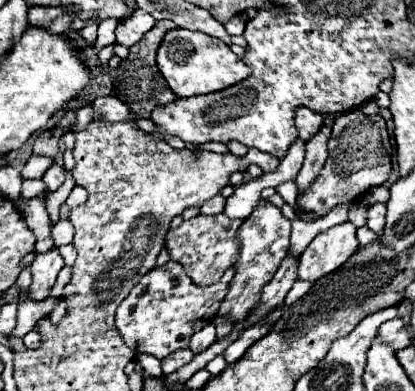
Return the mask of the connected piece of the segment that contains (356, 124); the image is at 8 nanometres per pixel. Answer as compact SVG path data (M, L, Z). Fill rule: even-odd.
M360 110L342 112L336 116L328 142L328 160L316 180L298 194L296 216L312 212L314 218L326 216L332 208L358 200L364 192L388 180L392 170L392 146L386 122L380 114L366 116Z

